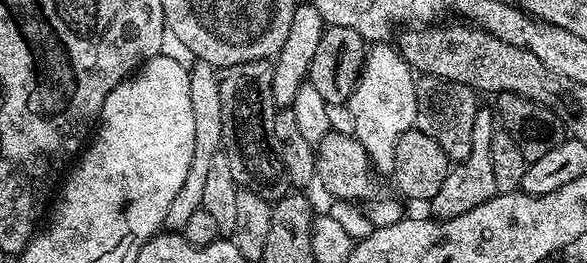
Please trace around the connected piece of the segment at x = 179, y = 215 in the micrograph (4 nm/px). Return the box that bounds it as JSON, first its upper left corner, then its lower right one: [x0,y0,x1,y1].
[164,61,223,231]

